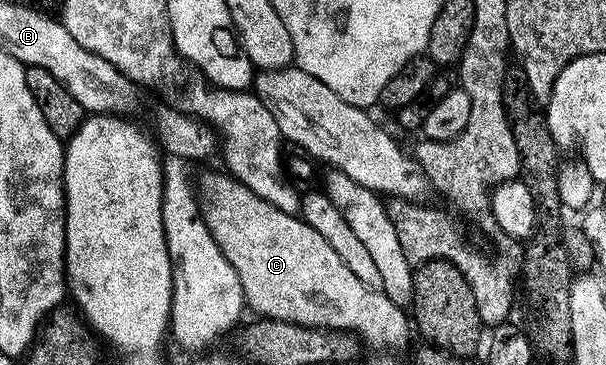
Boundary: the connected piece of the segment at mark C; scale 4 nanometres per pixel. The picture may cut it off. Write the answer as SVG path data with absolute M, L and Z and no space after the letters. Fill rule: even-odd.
M220 171L220 173L207 173L203 177L203 189L201 185L201 216L209 227L217 247L221 247L221 251L225 255L225 259L229 259L233 271L237 271L237 279L241 279L241 287L243 288L243 300L250 312L252 309L255 315L258 315L260 318L272 321L288 321L294 325L303 325L306 329L337 329L346 331L357 335L360 342L367 344L368 341L375 349L395 349L398 345L406 343L407 325L409 329L408 314L406 317L403 314L406 312L400 306L394 305L380 290L371 289L365 283L361 283L361 279L357 279L357 275L353 275L353 271L349 271L349 267L345 267L345 259L341 259L341 255L337 255L337 251L333 247L329 247L326 239L321 235L317 235L317 231L313 231L313 227L309 227L309 223L304 221L302 216L286 213L285 211L277 211L277 207L273 207L273 203L265 203L265 199L253 195L253 191L249 191L249 187L245 187L240 181L236 181L234 177L223 171Z

